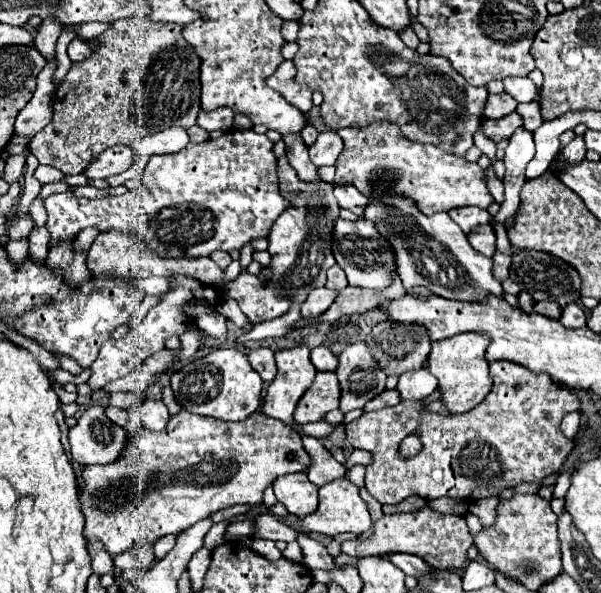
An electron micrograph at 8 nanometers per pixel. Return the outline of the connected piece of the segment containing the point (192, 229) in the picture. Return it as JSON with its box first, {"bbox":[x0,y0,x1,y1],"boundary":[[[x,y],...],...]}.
{"bbox":[45,130,289,256],"boundary":[[[231,130],[215,140],[201,144],[189,142],[183,150],[165,156],[151,156],[149,166],[141,176],[141,186],[127,190],[123,196],[109,198],[77,198],[75,194],[51,194],[45,200],[47,230],[51,250],[63,240],[75,240],[83,228],[97,228],[97,232],[131,232],[143,236],[143,242],[159,256],[209,256],[215,250],[239,250],[253,238],[267,238],[277,216],[287,208],[289,200],[279,190],[277,156],[273,142],[265,134],[253,130]]]}

